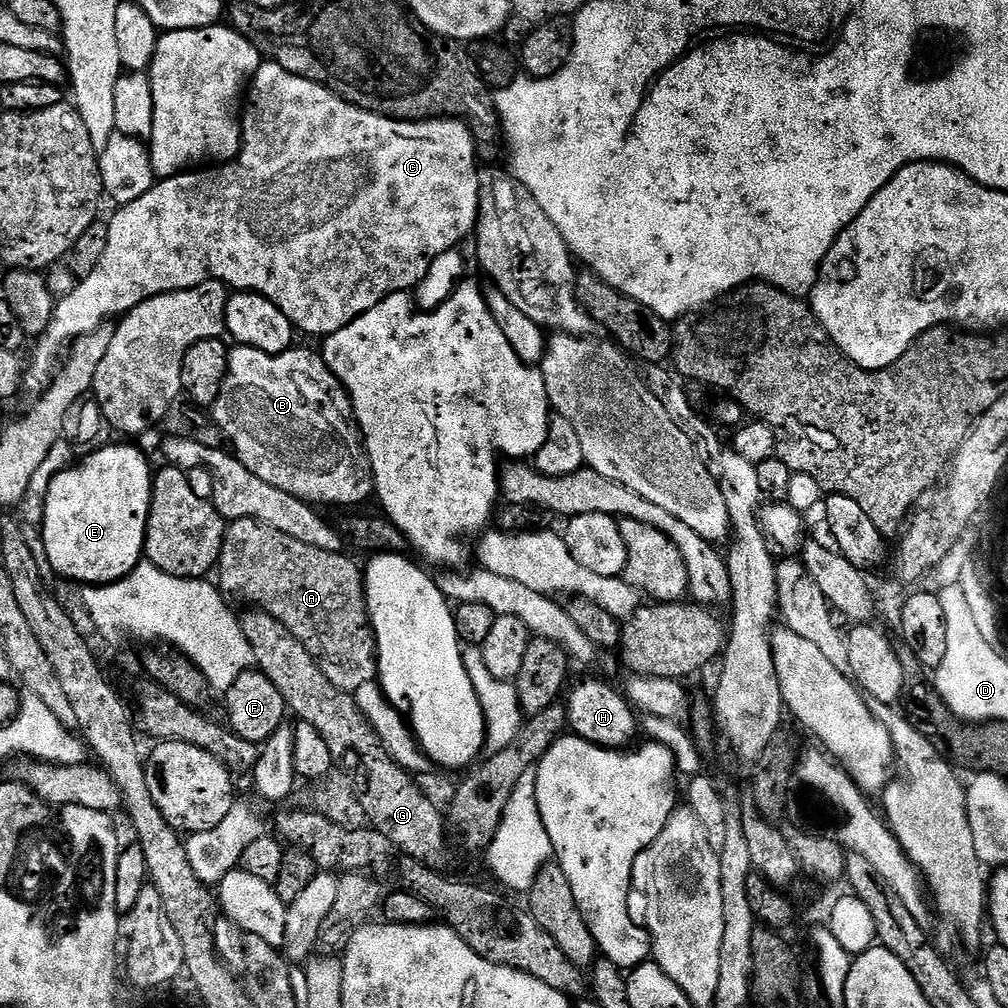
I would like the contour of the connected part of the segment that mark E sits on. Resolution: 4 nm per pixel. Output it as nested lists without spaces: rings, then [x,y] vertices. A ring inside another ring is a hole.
[[[112,444],[109,448],[105,446],[97,447],[95,450],[89,451],[84,461],[73,463],[65,472],[58,474],[54,478],[54,482],[50,482],[48,493],[42,498],[44,504],[44,552],[43,559],[46,561],[47,567],[57,572],[60,576],[65,576],[68,580],[77,580],[83,586],[99,586],[102,584],[112,584],[116,580],[121,580],[124,576],[130,575],[135,570],[136,565],[141,563],[144,556],[144,535],[148,529],[148,511],[150,510],[150,502],[152,501],[152,477],[154,468],[148,465],[148,460],[136,448],[131,448],[128,444]]]

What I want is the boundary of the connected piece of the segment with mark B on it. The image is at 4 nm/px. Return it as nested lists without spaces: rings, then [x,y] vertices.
[[[236,346],[228,354],[228,374],[224,377],[218,398],[210,406],[210,415],[216,421],[216,425],[224,431],[224,439],[230,445],[231,451],[236,459],[250,470],[262,482],[270,482],[278,490],[286,490],[286,494],[294,494],[294,498],[306,500],[313,506],[320,504],[360,504],[367,496],[373,495],[372,472],[368,469],[366,457],[364,455],[364,445],[360,438],[360,433],[352,419],[352,409],[348,402],[348,397],[343,388],[336,380],[336,375],[326,366],[323,355],[311,352],[308,348],[293,346],[286,352],[279,352],[277,356],[267,356],[262,350],[257,348],[245,348]]]

